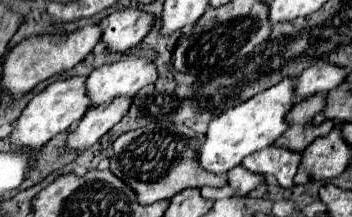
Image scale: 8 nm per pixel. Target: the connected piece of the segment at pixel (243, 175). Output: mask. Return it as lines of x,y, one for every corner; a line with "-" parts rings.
243,166
233,168
233,172
227,172
227,178
229,178
229,184
223,186
223,188
201,188
203,196
209,198
209,200
231,198
231,196
237,196
237,194
245,196
245,194
255,190
265,180
265,176
253,174
253,172
245,170

